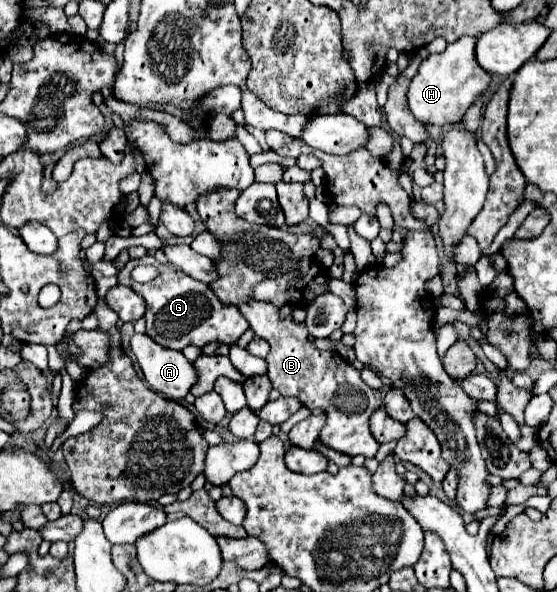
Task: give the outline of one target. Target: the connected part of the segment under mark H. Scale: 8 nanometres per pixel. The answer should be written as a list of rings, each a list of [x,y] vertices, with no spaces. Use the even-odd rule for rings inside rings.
[[[464,35],[456,43],[450,43],[444,53],[428,55],[422,61],[418,75],[412,79],[408,89],[410,111],[414,113],[416,119],[420,119],[426,125],[438,125],[438,127],[462,121],[468,107],[474,105],[474,101],[492,83],[492,75],[488,75],[488,71],[484,71],[478,65],[474,49],[476,49],[476,37]]]

